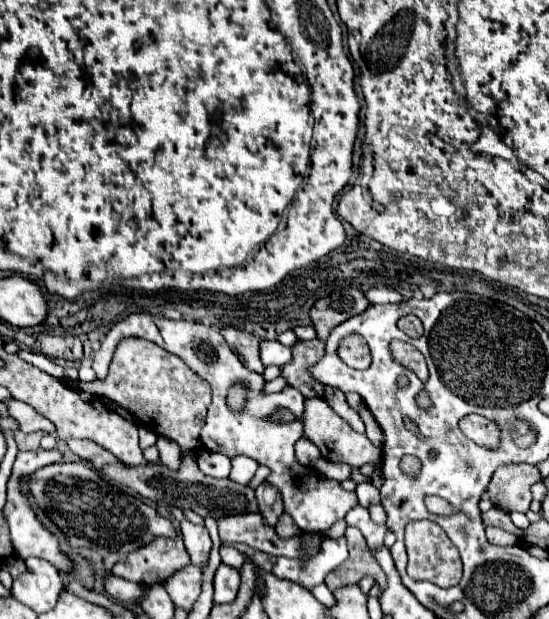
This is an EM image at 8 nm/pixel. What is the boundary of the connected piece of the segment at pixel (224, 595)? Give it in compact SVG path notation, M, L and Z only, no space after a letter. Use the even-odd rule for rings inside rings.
M220 565L214 577L214 603L230 603L236 599L240 587L240 575L238 571L232 571L228 565Z

